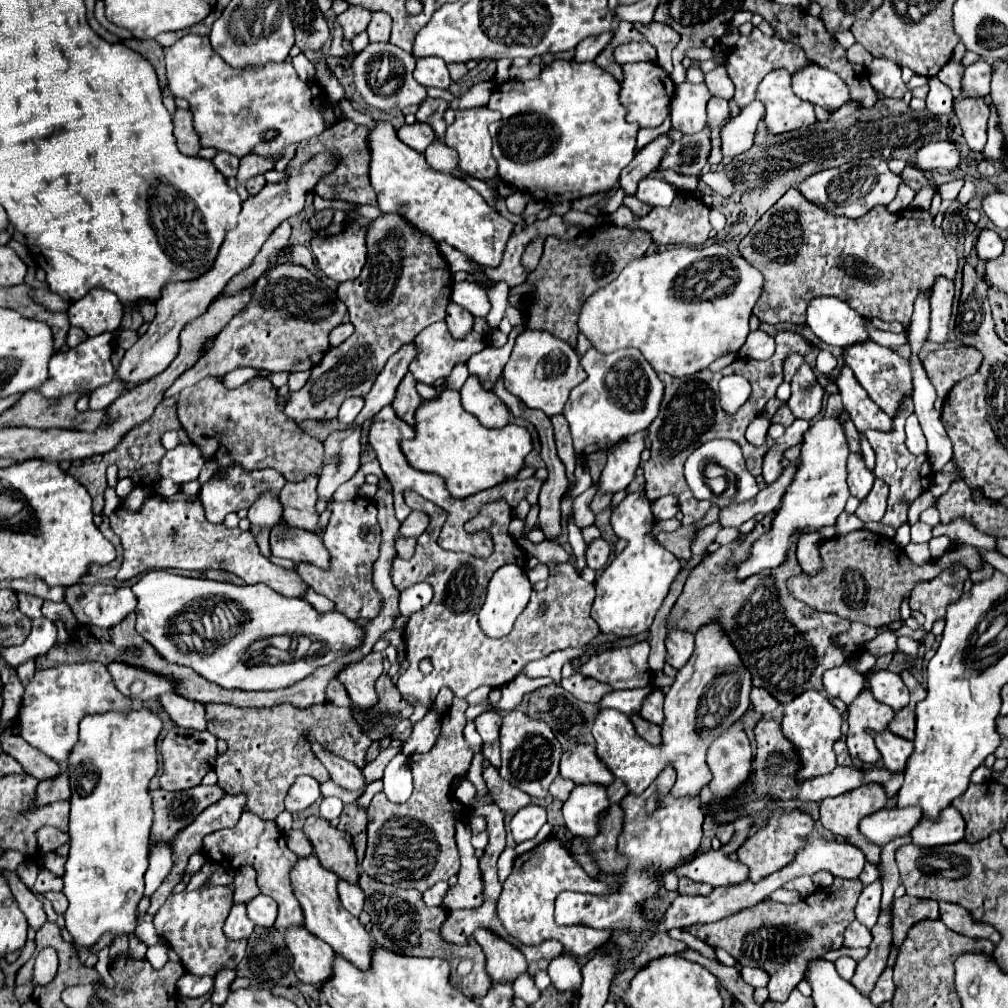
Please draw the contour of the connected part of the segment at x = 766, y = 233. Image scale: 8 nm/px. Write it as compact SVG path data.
M790 189L758 219L752 231L740 241L740 255L764 275L764 293L756 303L754 315L770 325L806 325L806 307L812 299L838 297L852 305L862 317L878 317L888 323L900 321L908 331L916 297L920 293L930 297L938 277L954 279L958 271L958 255L948 245L942 229L934 225L934 215L928 209L888 213L886 207L876 207L860 219L848 219L826 213L822 207L810 203L798 189Z

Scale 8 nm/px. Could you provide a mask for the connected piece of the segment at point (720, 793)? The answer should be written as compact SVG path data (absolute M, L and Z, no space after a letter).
M742 719L728 727L706 753L706 763L712 771L712 797L722 799L730 797L750 775L752 749L750 739L746 737Z

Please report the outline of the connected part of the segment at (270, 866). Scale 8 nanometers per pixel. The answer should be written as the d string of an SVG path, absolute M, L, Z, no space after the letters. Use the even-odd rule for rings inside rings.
M242 813L240 821L232 829L216 831L204 839L204 855L226 867L226 869L240 869L242 865L254 865L258 873L258 887L264 895L272 897L278 903L278 919L276 919L276 931L284 933L288 927L298 927L304 925L304 913L300 903L294 897L292 891L292 881L290 881L290 871L298 861L298 855L292 853L286 847L284 835L276 829L272 821L260 821L254 813Z

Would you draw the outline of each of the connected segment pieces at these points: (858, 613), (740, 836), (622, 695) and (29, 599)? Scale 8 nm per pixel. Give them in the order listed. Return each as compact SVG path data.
M866 529L824 541L824 545L820 547L820 555L824 557L824 569L816 577L804 577L804 573L798 577L790 577L788 591L798 601L804 601L816 611L834 613L842 619L860 621L870 627L884 627L896 621L900 617L900 605L904 597L908 597L918 583L932 581L954 563L960 563L970 571L978 571L982 563L974 547L962 545L952 547L936 561L912 565L912 561L892 539Z
M744 817L744 819L736 821L736 823L734 823L736 833L734 833L734 837L732 837L732 841L730 841L730 843L722 845L722 851L724 851L726 855L728 855L728 853L734 853L734 851L744 843L744 839L748 837L748 833L755 823L756 821L752 817Z
M648 683L642 689L630 689L630 691L612 691L604 697L602 707L612 707L612 709L620 709L628 715L638 715L644 703L644 697L648 697L652 693L654 683Z
M16 593L18 595L18 601L20 601L20 611L26 613L30 619L38 619L42 617L42 601L34 595L28 595L28 593Z

